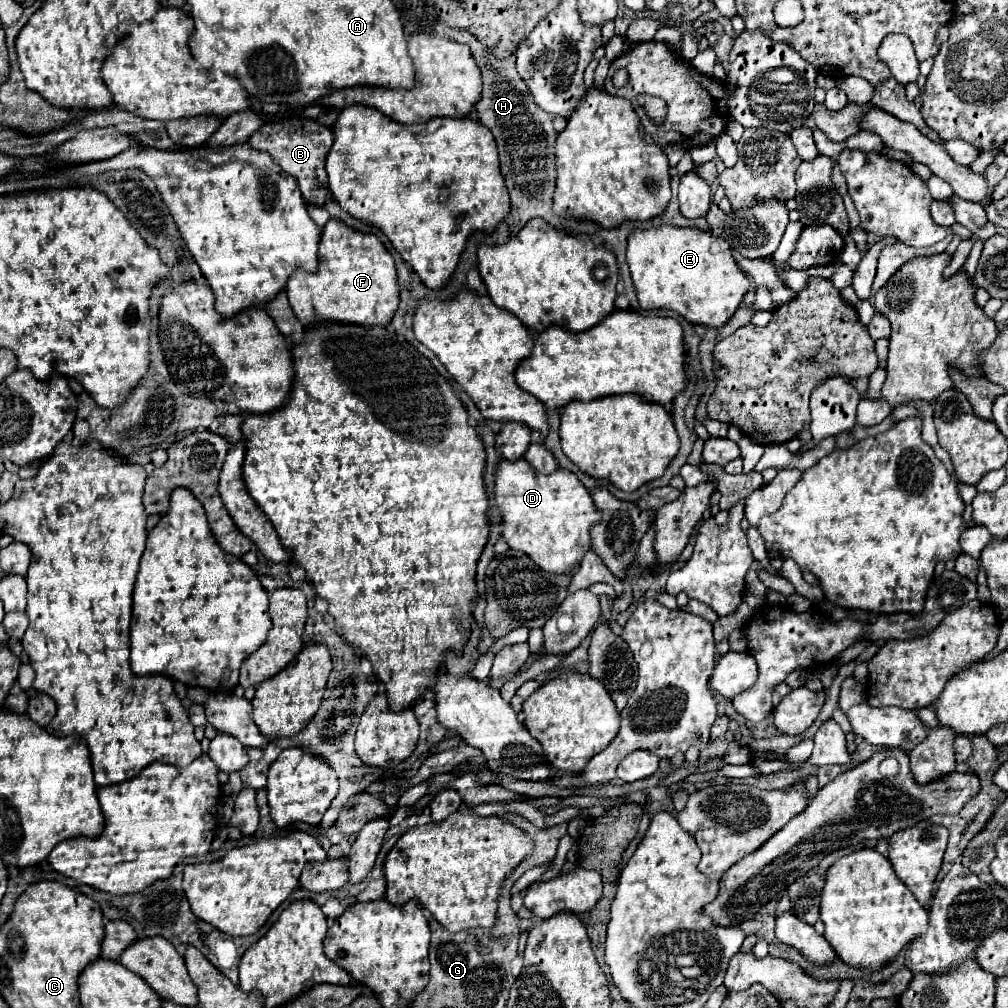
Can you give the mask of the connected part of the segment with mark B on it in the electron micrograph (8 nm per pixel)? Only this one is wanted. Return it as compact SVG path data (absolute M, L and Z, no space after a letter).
M266 123L248 139L248 143L254 149L268 151L276 163L298 181L306 203L322 205L328 201L328 177L324 175L324 155L328 155L328 147L332 147L332 131L328 127L322 127L320 123L316 123L314 129L308 129L306 123Z

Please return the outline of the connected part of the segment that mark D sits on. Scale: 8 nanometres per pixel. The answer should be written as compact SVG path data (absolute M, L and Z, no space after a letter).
M502 459L494 469L494 501L500 511L500 535L510 549L526 553L548 573L574 573L576 563L590 549L588 529L600 521L590 491L568 469L550 475L536 473L526 459Z

